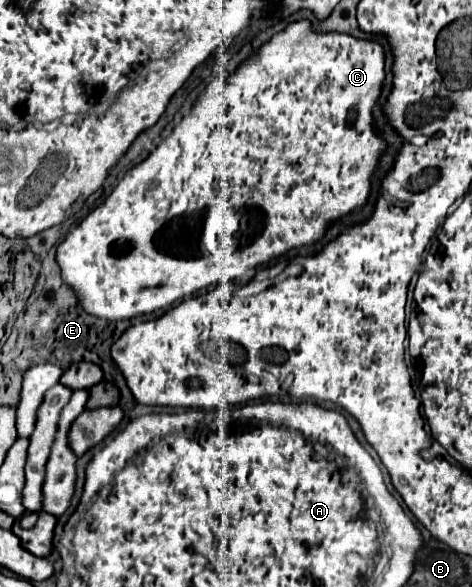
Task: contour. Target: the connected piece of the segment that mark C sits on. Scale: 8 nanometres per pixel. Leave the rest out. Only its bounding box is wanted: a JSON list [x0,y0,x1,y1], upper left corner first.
[58,21,386,319]

